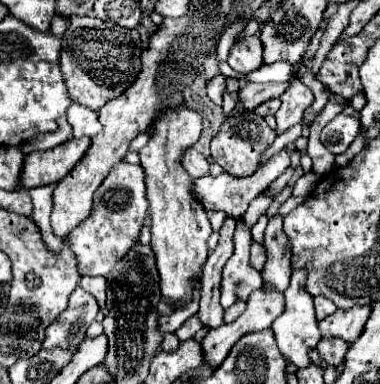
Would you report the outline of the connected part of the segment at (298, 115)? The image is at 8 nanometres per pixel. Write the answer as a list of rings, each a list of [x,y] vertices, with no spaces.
[[[293,80],[291,86],[281,94],[281,108],[275,114],[277,134],[301,122],[303,112],[313,104],[313,92],[301,82]]]

